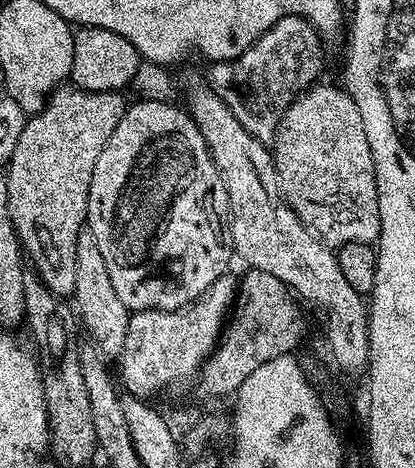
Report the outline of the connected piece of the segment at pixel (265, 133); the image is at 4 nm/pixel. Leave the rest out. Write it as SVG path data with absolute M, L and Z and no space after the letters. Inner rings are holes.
M284 16L263 33L251 47L243 50L239 56L226 61L215 62L209 69L209 84L223 102L234 112L234 117L250 131L255 138L264 144L271 144L276 138L277 127L289 106L295 101L302 88L309 88L317 77L324 57L324 49L319 30L304 17Z

